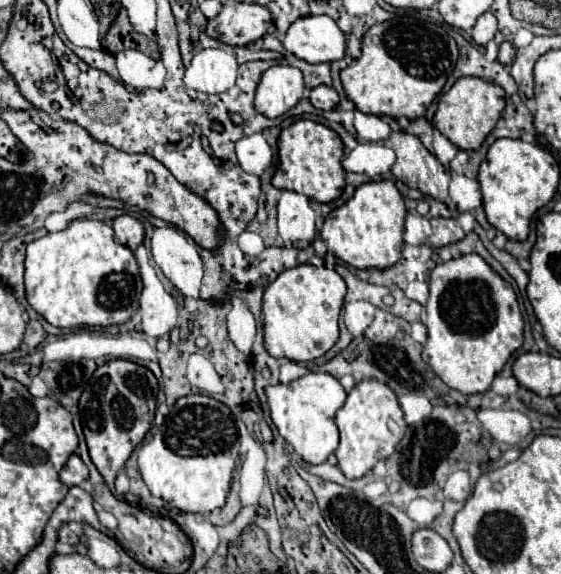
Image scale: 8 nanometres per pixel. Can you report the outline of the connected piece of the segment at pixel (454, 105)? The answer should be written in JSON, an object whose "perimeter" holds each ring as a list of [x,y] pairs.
{"perimeter":[[[464,77],[458,79],[448,93],[442,95],[436,115],[432,119],[432,125],[444,135],[448,137],[456,147],[468,151],[468,149],[480,149],[480,145],[484,143],[484,139],[488,137],[488,133],[496,127],[500,113],[504,111],[506,101],[504,101],[504,89],[488,83],[484,79],[476,79],[476,77]]]}

